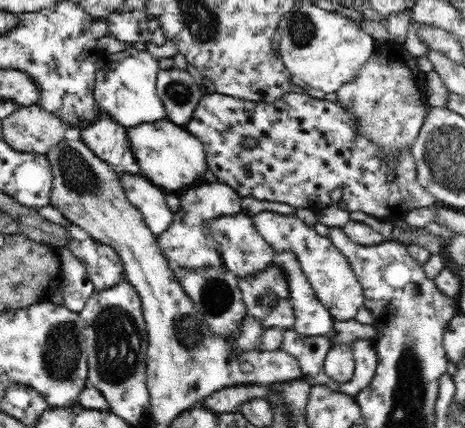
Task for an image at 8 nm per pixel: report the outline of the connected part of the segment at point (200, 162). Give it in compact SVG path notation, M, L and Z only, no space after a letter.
M168 119L127 128L130 149L141 169L140 175L165 192L180 193L203 181L207 155L200 138Z

